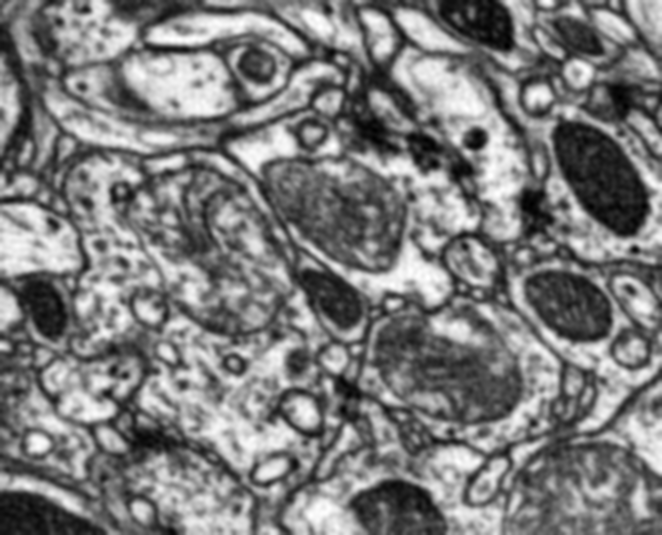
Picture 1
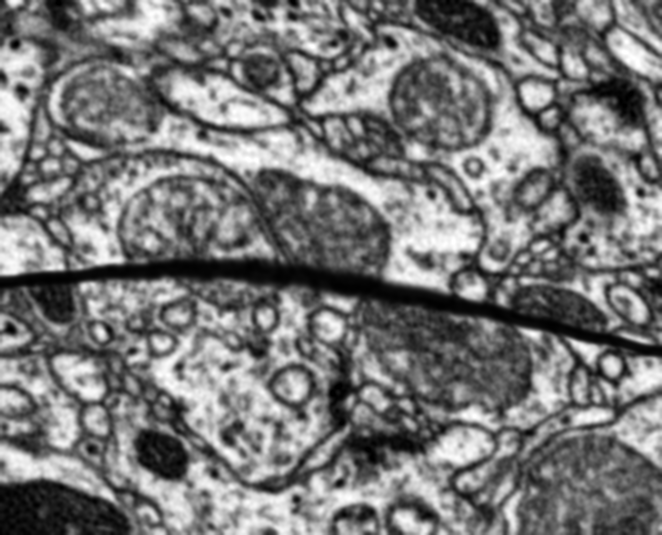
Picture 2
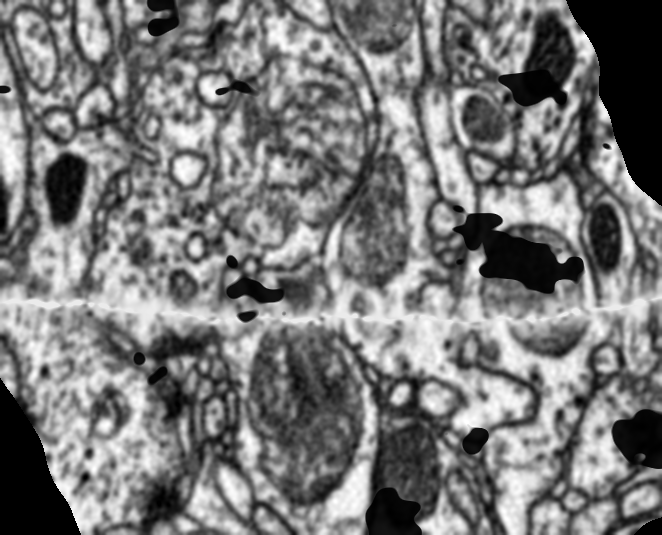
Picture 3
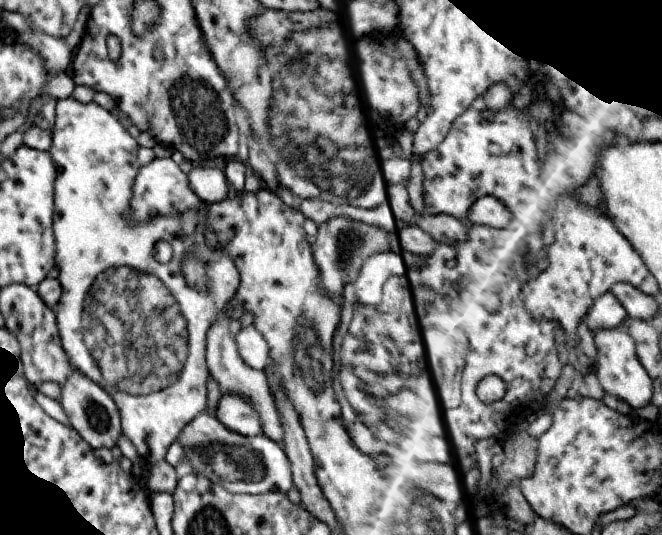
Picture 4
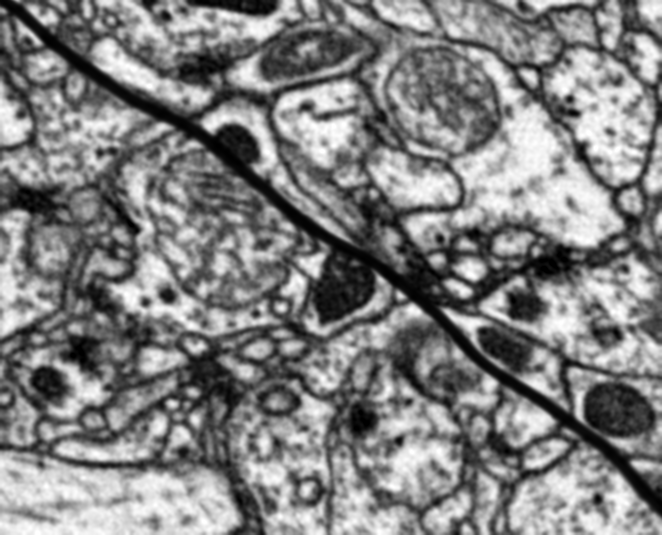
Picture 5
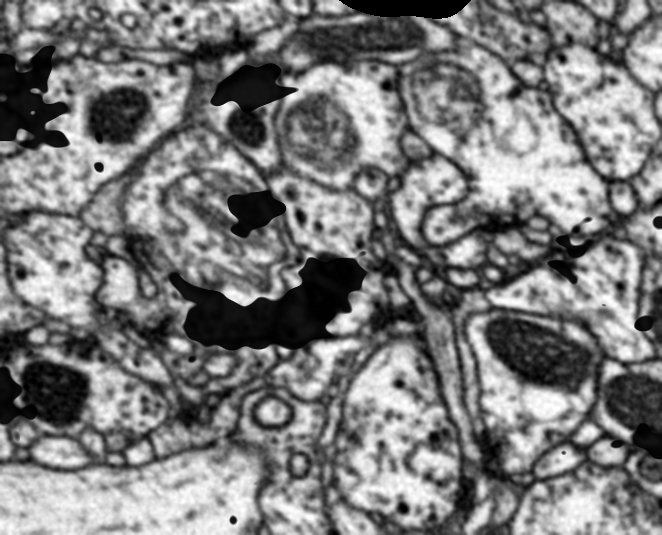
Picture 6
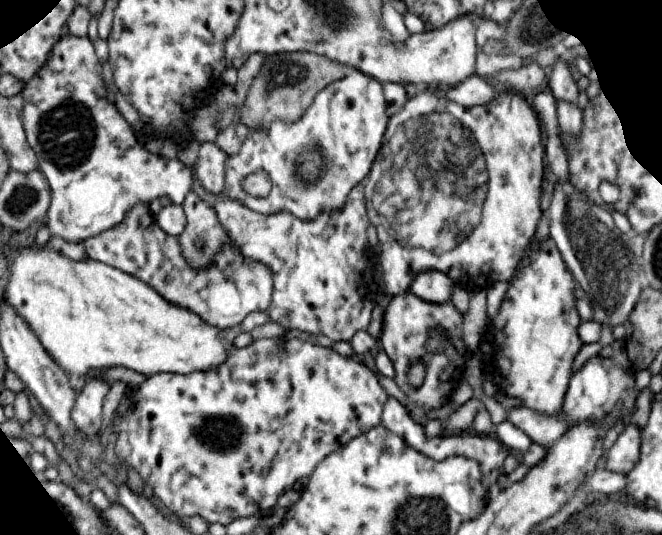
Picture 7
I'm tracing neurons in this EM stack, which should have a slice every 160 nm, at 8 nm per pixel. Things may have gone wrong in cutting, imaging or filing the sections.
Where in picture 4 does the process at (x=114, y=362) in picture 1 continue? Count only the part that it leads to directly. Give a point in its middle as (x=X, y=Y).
(x=605, y=311)

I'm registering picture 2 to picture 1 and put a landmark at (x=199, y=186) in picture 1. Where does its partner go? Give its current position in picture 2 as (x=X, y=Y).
(x=197, y=204)

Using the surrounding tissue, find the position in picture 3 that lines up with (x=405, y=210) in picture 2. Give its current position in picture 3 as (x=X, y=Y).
(x=431, y=299)

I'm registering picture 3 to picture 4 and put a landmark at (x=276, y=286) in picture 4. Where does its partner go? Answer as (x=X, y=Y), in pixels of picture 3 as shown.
(x=383, y=276)

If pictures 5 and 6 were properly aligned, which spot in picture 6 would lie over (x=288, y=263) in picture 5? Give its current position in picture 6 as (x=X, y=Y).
(x=278, y=276)

